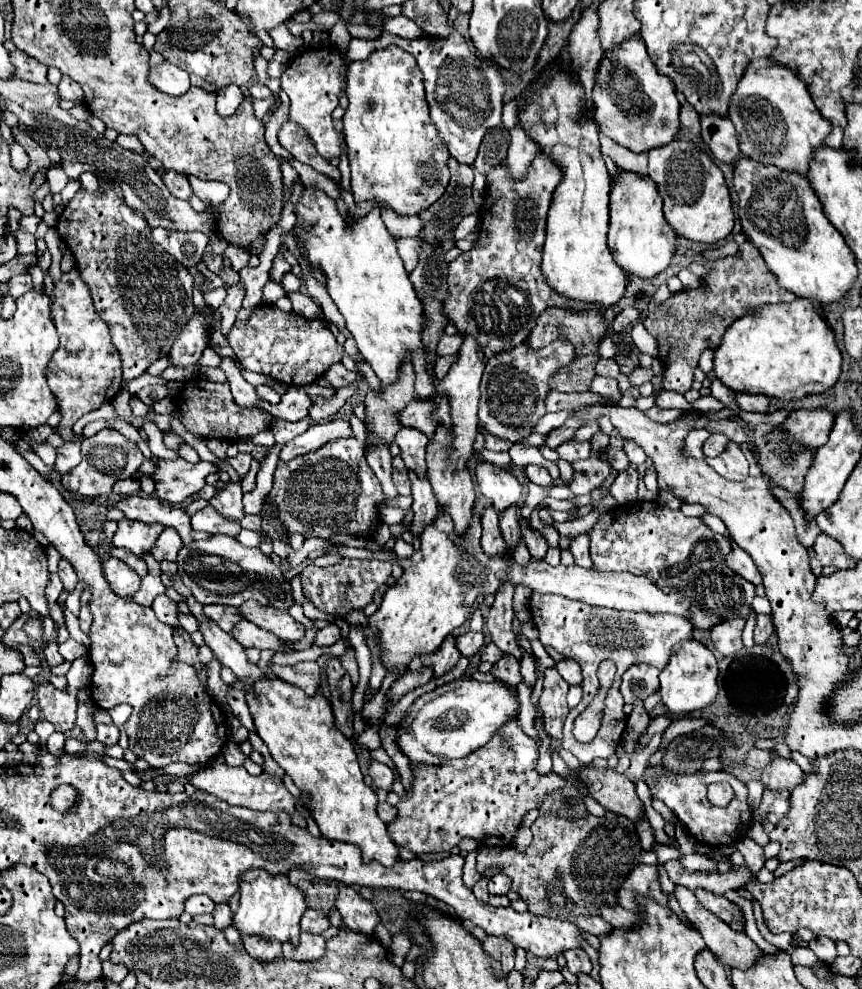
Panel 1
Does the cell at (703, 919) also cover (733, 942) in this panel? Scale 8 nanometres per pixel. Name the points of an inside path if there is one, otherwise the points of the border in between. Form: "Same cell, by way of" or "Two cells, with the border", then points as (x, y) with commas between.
Same cell, by way of (714, 940)

